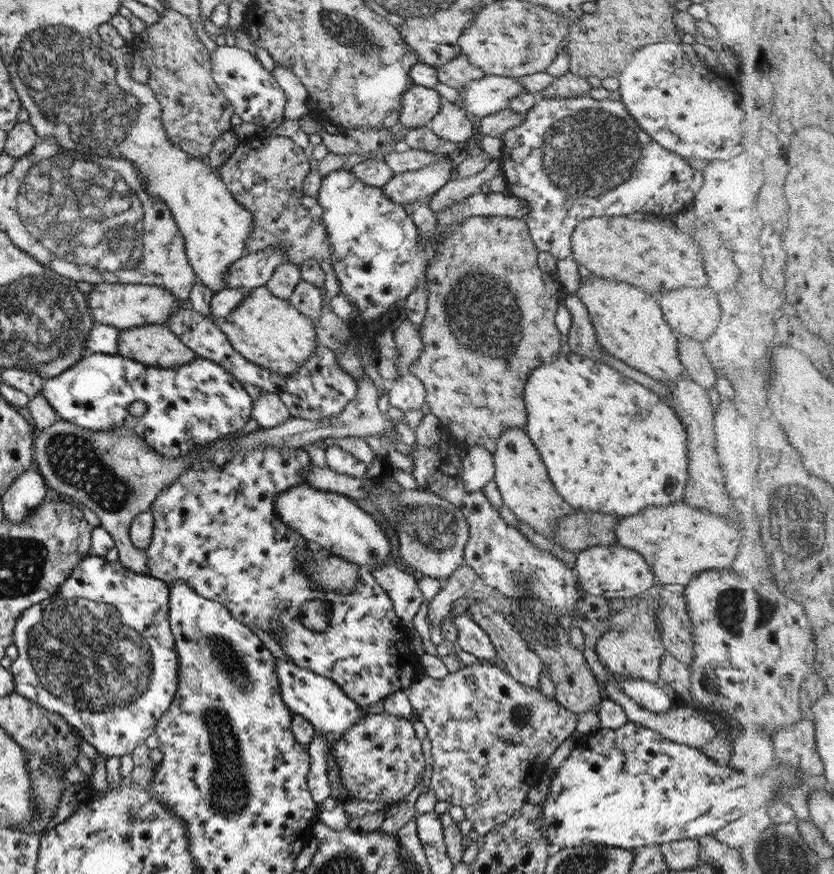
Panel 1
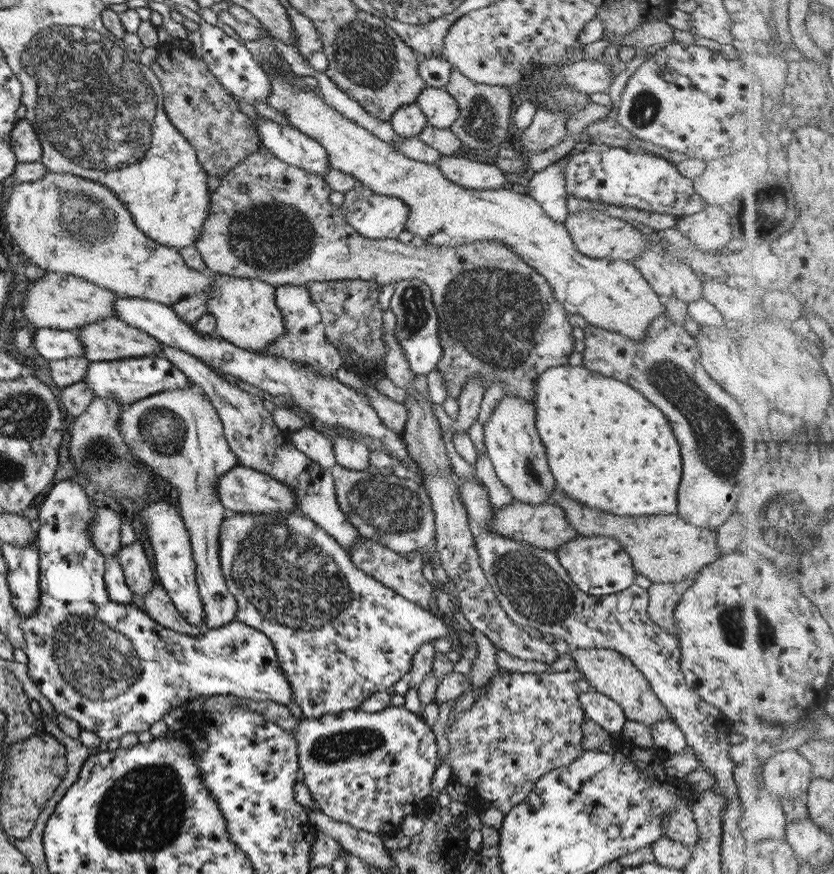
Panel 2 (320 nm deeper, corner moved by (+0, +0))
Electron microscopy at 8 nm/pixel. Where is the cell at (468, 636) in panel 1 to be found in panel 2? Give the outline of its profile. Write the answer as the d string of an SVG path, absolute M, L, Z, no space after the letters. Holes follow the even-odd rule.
M235 513L222 518L218 530L218 556L219 569L223 574L223 581L227 591L235 598L237 608L234 620L241 622L261 632L274 648L276 659L283 676L291 688L291 699L301 709L301 718L319 719L325 714L339 714L345 710L358 709L361 702L370 694L388 688L401 678L406 678L410 672L413 655L417 649L432 640L446 639L456 645L457 631L453 630L445 616L437 612L429 612L421 609L413 602L401 598L390 589L377 583L375 579L361 572L351 565L346 550L321 527L312 520L298 513L285 513L283 515Z

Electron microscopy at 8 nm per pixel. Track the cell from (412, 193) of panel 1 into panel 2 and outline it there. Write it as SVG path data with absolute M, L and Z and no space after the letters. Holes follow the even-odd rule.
M361 184L344 193L344 199L339 209L345 222L357 234L361 235L361 237L372 238L373 240L395 239L400 232L404 231L409 212L409 207L398 198L375 194Z

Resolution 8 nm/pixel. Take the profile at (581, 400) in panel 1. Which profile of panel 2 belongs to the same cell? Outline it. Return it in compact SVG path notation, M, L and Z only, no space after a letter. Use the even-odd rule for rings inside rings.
M565 364L563 366L553 366L545 370L545 373L541 373L535 380L534 392L536 396L534 409L535 420L534 427L545 446L545 454L547 454L547 464L549 464L549 470L555 478L555 484L557 488L563 490L563 494L569 494L569 498L585 504L585 506L591 506L591 508L599 508L599 510L605 510L605 512L611 512L611 514L617 514L617 516L623 516L623 514L629 514L629 516L647 516L647 514L673 514L675 512L675 504L677 504L677 484L679 484L679 478L681 478L681 462L679 462L679 446L671 434L671 428L669 428L669 422L663 418L663 414L653 406L653 404L647 404L647 400L633 388L629 388L627 384L623 382L617 382L613 378L605 378L601 373L589 371L582 365L571 366Z

